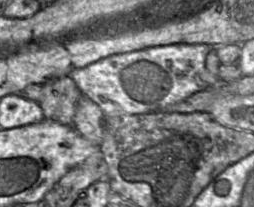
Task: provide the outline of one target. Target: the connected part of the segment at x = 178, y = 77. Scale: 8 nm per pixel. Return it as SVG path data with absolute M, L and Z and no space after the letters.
M170 44L148 47L105 57L84 68L73 70L69 77L73 79L83 95L99 105L106 117L162 111L195 93L224 83L206 68L206 57L211 48L207 44Z

